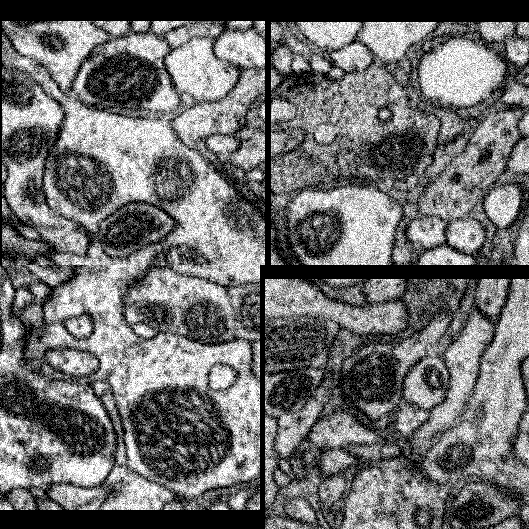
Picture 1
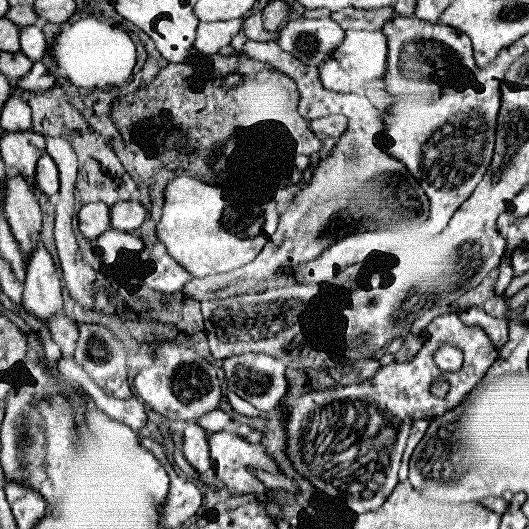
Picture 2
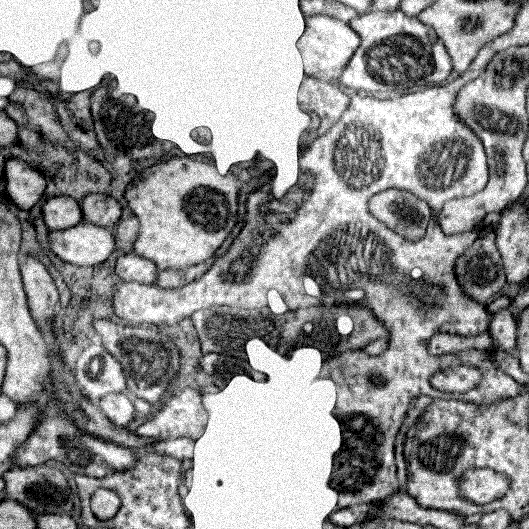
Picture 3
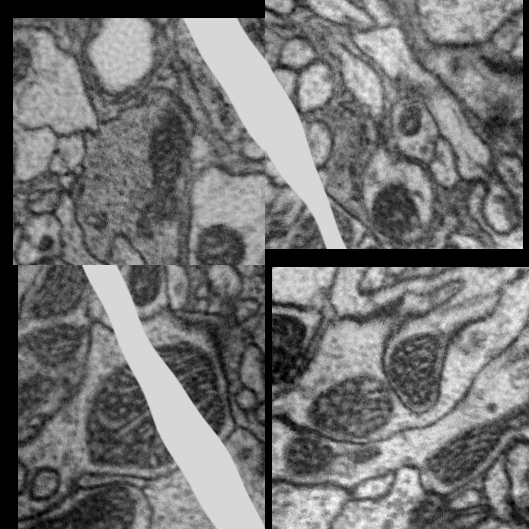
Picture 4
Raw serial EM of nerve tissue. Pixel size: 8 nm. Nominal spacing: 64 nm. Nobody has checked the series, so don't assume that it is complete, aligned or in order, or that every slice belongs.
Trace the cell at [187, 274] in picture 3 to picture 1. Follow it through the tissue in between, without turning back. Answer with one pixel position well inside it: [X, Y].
[353, 296]

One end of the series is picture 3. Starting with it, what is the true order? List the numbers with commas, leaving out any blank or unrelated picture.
3, 1, 4, 2

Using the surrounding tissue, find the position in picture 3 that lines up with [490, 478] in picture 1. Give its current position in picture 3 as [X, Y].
[38, 464]

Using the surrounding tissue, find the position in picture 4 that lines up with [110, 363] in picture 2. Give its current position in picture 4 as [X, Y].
[410, 137]

